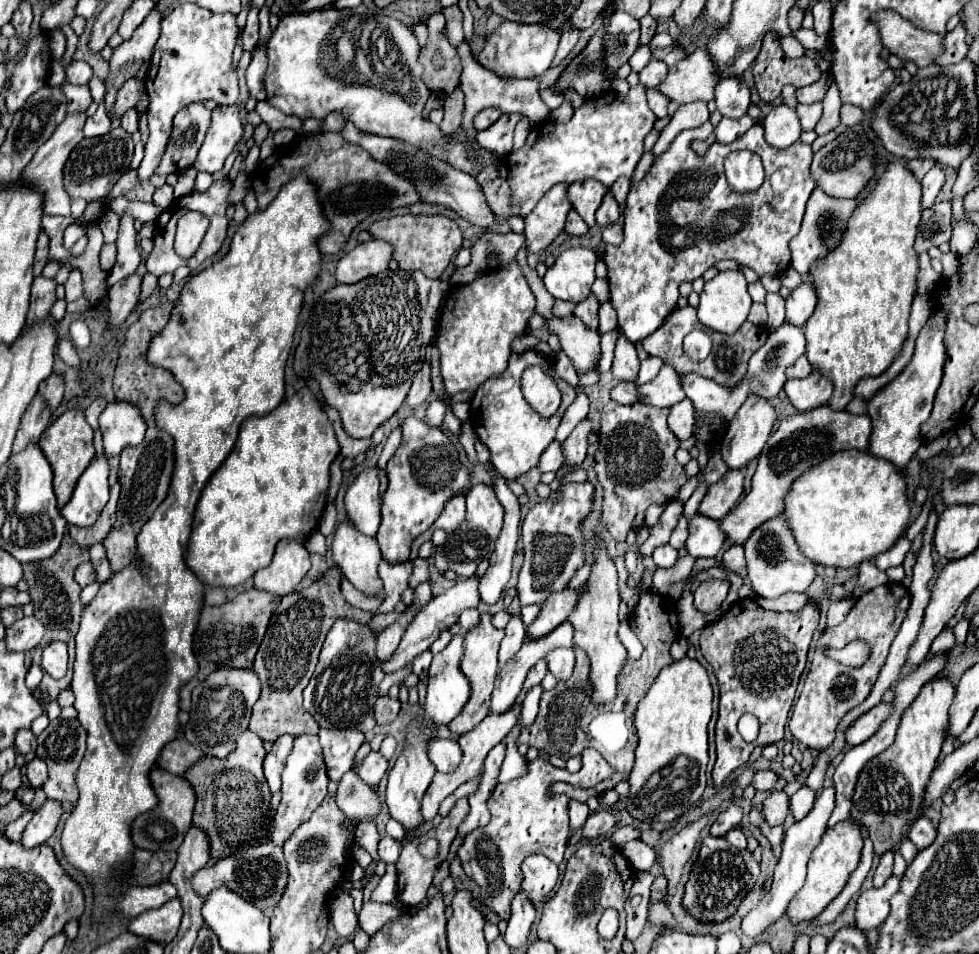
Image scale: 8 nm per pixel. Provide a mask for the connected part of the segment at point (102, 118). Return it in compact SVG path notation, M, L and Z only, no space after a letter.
M99 105L97 113L93 117L87 117L85 137L101 137L101 135L109 133L109 129L111 129L111 119L107 117L103 105Z

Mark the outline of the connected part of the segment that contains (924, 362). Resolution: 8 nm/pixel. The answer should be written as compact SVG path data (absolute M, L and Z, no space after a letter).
M931 309L927 323L917 337L913 359L893 379L893 383L889 383L869 401L869 417L873 421L873 437L869 451L881 459L891 461L899 469L903 469L909 463L909 459L917 453L921 445L919 427L929 419L935 393L941 385L945 365L945 323L947 321L943 311Z

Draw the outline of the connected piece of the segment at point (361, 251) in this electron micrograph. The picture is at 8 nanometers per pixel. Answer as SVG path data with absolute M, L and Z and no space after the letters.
M371 239L359 243L339 261L335 277L339 283L357 283L365 277L385 271L391 259L393 259L393 245L381 239Z

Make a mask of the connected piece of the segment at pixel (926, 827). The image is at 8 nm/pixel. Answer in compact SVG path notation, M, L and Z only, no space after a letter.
M921 817L921 819L917 821L917 825L913 825L911 831L909 831L909 839L911 839L919 849L929 847L929 845L935 841L935 837L937 837L937 829L935 829L935 825L931 823L929 817Z

